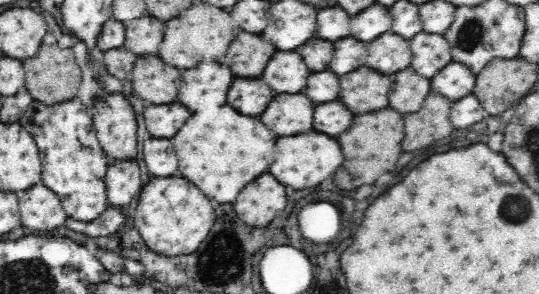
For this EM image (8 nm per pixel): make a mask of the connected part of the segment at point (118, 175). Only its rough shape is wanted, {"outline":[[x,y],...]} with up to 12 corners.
{"outline":[[135,159],[113,160],[105,175],[106,198],[119,208],[140,196]]}

